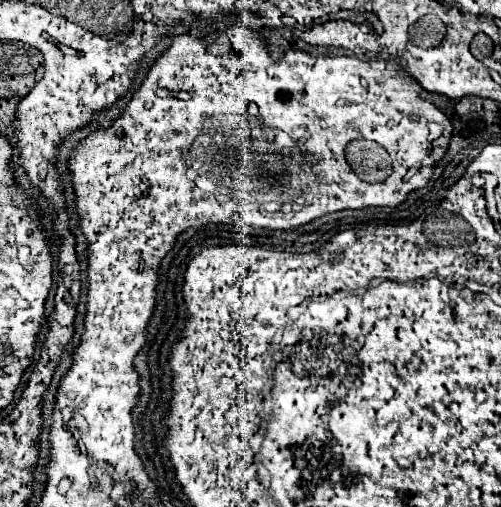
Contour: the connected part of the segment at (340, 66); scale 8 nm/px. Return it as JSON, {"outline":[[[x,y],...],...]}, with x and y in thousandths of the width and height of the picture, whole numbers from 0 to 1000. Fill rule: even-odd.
{"outline":[[[463,47],[445,63],[433,69],[425,79],[387,77],[379,69],[359,69],[347,77],[343,93],[323,108],[323,116],[315,116],[287,164],[279,168],[279,176],[267,183],[263,199],[255,203],[251,219],[244,223],[244,231],[236,239],[228,239],[224,250],[208,254],[208,258],[188,258],[172,278],[164,278],[156,286],[156,294],[148,298],[144,314],[140,314],[140,337],[144,337],[144,357],[152,369],[152,393],[156,393],[156,420],[164,428],[164,456],[176,471],[176,487],[180,487],[180,558],[176,558],[176,625],[172,625],[172,665],[168,665],[168,680],[172,680],[172,704],[156,708],[144,728],[132,736],[132,744],[120,755],[116,767],[116,795],[108,807],[108,819],[144,819],[140,836],[150,840],[160,854],[162,868],[168,872],[176,897],[184,893],[184,901],[204,901],[216,917],[224,917],[236,937],[240,949],[251,953],[255,961],[271,961],[283,964],[299,953],[283,909],[271,893],[267,832],[261,821],[263,807],[275,799],[279,791],[279,740],[267,728],[267,708],[271,700],[287,688],[291,677],[291,645],[303,629],[307,606],[311,606],[311,566],[315,566],[315,531],[323,511],[331,507],[331,499],[347,487],[355,464],[379,448],[411,448],[419,440],[465,442],[469,446],[469,424],[479,428],[481,440],[507,448],[507,452],[591,452],[599,444],[611,444],[643,424],[667,420],[667,416],[683,416],[683,412],[727,412],[727,408],[766,408],[766,373],[770,385],[782,385],[782,400],[778,408],[790,408],[798,400],[810,396],[818,377],[842,373],[854,365],[854,357],[862,353],[862,333],[870,329],[874,318],[882,318],[882,310],[894,298],[898,286],[898,270],[902,270],[902,243],[898,235],[870,211],[862,207],[854,195],[838,191],[838,183],[822,172],[810,176],[810,140],[782,120],[766,120],[766,116],[739,116],[739,120],[723,120],[711,112],[623,112],[619,105],[607,101],[587,101],[575,97],[567,105],[567,112],[559,120],[547,120],[535,101],[527,97],[527,89],[539,89],[531,77],[519,77],[507,61],[495,61],[495,55],[483,49]],[[854,243],[878,243],[886,250],[886,262],[878,274],[866,278],[862,294],[858,294],[858,278],[854,278]],[[395,270],[403,274],[403,298],[399,294],[379,294],[379,310],[371,310],[371,318],[363,318],[363,310],[371,306],[371,294],[391,286]],[[719,270],[735,270],[739,278],[750,278],[754,286],[766,286],[766,294],[774,294],[774,302],[782,302],[782,349],[774,349],[774,357],[766,357],[766,365],[743,365],[739,357],[727,353],[711,353],[711,341],[703,341],[687,298],[695,278],[703,274],[719,274]]]}

